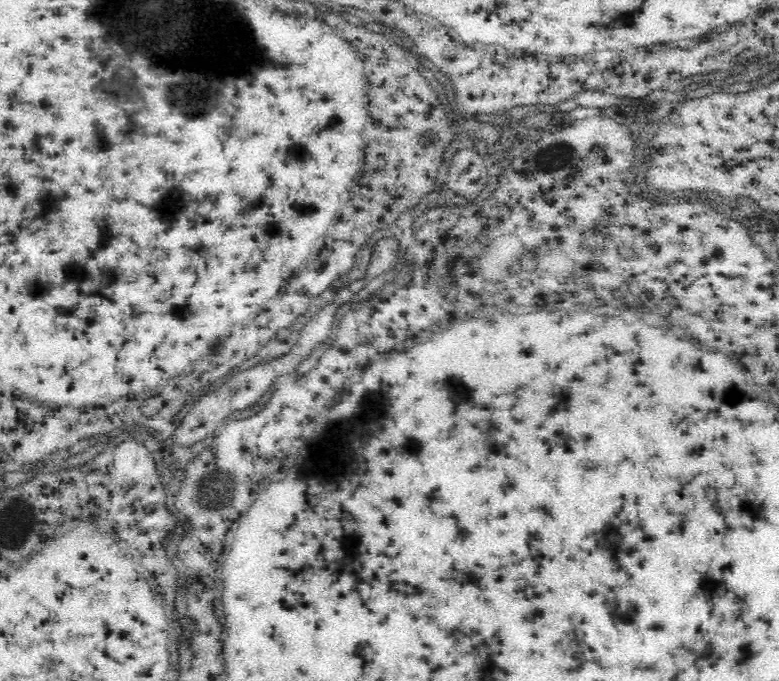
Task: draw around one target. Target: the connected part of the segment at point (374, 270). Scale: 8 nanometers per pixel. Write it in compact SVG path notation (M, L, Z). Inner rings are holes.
M380 238L380 240L376 242L376 246L374 246L372 260L370 260L370 264L368 264L366 276L360 278L360 280L356 280L356 282L352 282L352 284L348 286L348 292L350 292L350 294L358 292L366 282L370 282L372 278L376 278L376 276L380 276L382 272L390 270L392 264L396 262L396 252L398 252L398 240L394 240L394 238Z

